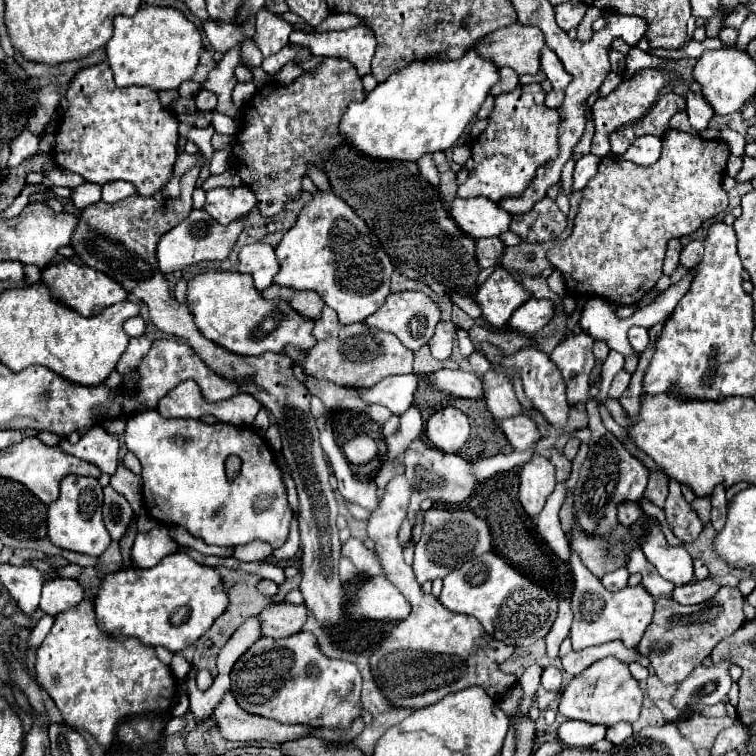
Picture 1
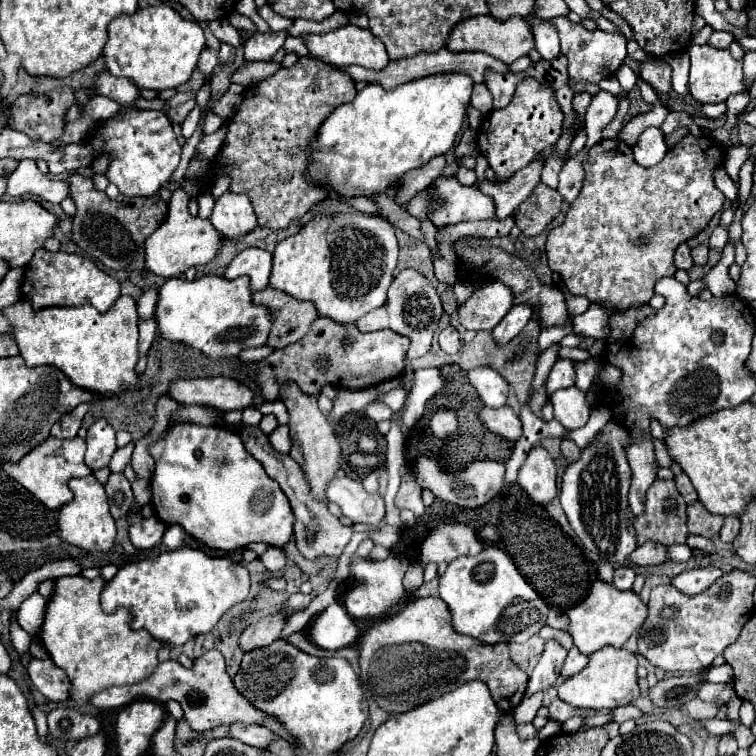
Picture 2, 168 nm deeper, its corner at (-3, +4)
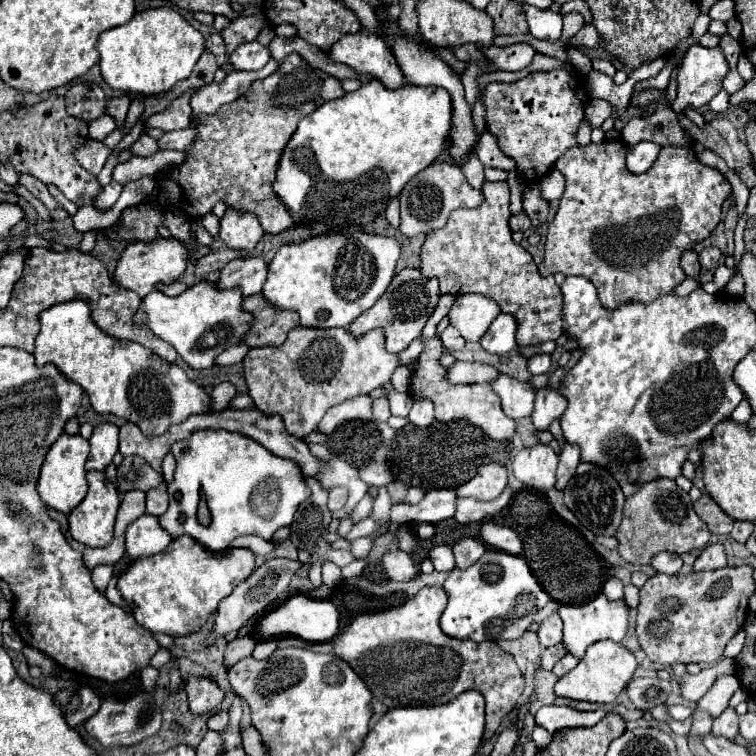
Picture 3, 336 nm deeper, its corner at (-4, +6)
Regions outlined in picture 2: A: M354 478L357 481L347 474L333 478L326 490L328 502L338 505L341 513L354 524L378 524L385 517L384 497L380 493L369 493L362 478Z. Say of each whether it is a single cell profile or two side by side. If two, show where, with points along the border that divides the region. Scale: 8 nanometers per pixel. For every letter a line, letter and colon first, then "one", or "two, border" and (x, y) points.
A: one

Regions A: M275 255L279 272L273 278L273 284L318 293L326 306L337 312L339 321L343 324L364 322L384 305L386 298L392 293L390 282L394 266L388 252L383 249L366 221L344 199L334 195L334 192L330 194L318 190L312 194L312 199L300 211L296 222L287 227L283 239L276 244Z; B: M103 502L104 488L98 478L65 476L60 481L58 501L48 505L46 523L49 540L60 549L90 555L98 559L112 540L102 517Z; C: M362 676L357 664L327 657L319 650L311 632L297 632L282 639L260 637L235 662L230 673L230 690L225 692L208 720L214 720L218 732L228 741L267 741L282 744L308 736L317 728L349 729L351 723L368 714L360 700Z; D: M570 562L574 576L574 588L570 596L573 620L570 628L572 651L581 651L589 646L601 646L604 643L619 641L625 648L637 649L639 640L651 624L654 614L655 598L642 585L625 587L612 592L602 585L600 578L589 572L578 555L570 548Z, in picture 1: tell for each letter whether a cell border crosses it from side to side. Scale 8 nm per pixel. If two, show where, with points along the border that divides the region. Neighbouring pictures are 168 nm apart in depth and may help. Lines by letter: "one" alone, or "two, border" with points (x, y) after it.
A: one
B: one
C: two, border (229, 690), (236, 702), (253, 714), (284, 723), (310, 725), (314, 729)
D: one

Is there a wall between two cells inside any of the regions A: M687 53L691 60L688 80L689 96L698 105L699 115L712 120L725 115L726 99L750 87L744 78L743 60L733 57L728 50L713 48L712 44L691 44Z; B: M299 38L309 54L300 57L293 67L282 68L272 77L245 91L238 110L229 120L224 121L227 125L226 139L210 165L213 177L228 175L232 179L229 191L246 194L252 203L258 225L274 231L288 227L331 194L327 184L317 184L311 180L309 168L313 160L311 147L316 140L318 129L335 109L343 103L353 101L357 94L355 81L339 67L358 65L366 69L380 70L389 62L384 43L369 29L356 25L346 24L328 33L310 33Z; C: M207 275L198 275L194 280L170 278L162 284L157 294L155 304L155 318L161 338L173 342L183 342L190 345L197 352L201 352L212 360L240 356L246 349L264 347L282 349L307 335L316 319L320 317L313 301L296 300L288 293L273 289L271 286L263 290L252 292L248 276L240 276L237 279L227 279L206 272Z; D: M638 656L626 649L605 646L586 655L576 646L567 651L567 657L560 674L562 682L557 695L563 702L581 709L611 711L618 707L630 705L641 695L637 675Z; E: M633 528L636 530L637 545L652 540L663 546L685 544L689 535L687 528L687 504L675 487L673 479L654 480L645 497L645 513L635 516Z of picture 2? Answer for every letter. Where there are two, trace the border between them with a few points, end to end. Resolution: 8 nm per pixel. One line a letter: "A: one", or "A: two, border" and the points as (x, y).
A: two, border (725, 102), (701, 103), (698, 105)
B: two, border (309, 54), (318, 57), (322, 61), (334, 64), (338, 68)
C: two, border (253, 292), (252, 301), (262, 304), (272, 314), (267, 344)
D: two, border (589, 655), (589, 661), (579, 671), (562, 679)
E: one

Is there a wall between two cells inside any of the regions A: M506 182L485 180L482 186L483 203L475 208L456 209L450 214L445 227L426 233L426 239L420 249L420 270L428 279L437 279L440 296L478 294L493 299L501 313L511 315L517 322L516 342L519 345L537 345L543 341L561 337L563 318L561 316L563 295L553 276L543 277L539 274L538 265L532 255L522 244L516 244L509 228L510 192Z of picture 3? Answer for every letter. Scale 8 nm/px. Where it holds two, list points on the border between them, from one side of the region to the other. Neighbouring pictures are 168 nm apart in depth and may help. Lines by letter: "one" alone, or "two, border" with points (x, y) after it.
A: one

